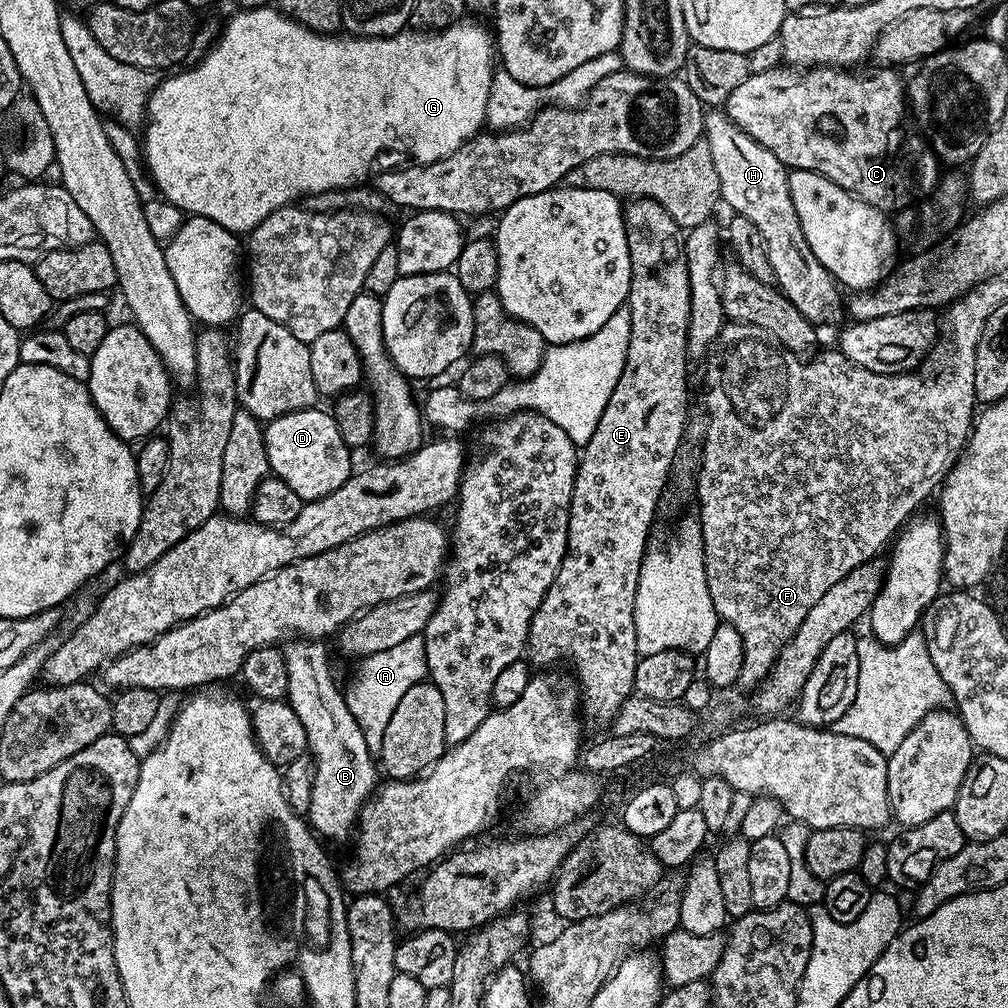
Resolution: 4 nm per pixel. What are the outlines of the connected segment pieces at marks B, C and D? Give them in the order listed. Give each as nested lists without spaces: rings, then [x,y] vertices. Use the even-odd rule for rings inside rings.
[[[293,638],[283,645],[282,651],[286,658],[286,686],[288,687],[286,701],[293,708],[294,713],[298,714],[299,721],[306,730],[307,751],[314,766],[314,784],[313,789],[310,790],[310,806],[306,819],[312,831],[328,841],[344,840],[348,835],[349,839],[353,835],[360,818],[360,807],[378,787],[378,779],[376,780],[378,764],[374,759],[374,753],[366,746],[362,726],[358,726],[358,722],[354,722],[354,714],[350,714],[347,695],[332,678],[326,645],[324,640]]]
[[[781,66],[765,72],[749,72],[746,82],[742,82],[730,93],[730,98],[725,101],[722,108],[747,136],[754,138],[754,142],[766,146],[766,150],[770,150],[770,154],[774,154],[774,158],[778,158],[785,168],[822,174],[826,178],[830,178],[830,182],[842,186],[842,190],[854,194],[862,202],[877,208],[879,212],[898,214],[903,208],[913,207],[917,202],[931,196],[942,179],[942,171],[940,172],[942,164],[936,153],[933,152],[932,145],[926,142],[921,133],[920,136],[916,133],[917,125],[910,115],[910,105],[906,99],[906,84],[902,76],[900,80],[900,76],[896,72],[899,71],[892,66],[876,66],[873,72],[864,72],[861,76],[855,76],[857,73],[852,70],[826,67],[801,70],[791,66]]]
[[[320,406],[303,408],[267,421],[264,446],[271,475],[282,478],[282,482],[306,502],[338,490],[354,471],[353,453],[342,434],[338,434],[336,419],[331,411],[324,409],[323,412]]]

